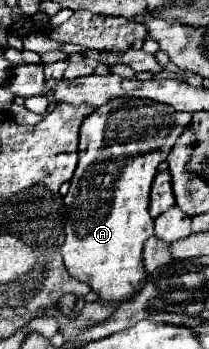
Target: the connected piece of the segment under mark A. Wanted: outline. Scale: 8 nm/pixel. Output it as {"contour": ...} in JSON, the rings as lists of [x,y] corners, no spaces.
{"contour":[[[110,99],[108,103],[96,107],[92,111],[92,115],[86,115],[84,117],[84,123],[80,123],[80,143],[78,143],[78,167],[74,171],[74,177],[70,179],[70,191],[68,195],[64,197],[64,205],[66,205],[66,223],[64,223],[64,233],[66,233],[66,241],[61,247],[61,254],[63,257],[64,265],[72,277],[76,277],[78,281],[84,281],[88,283],[98,295],[100,295],[100,301],[102,303],[108,303],[108,301],[124,301],[128,299],[134,291],[136,291],[136,283],[140,283],[142,279],[148,277],[148,273],[144,271],[144,265],[142,265],[142,245],[148,237],[152,237],[154,233],[154,219],[152,215],[148,213],[148,195],[150,195],[150,185],[152,185],[152,179],[156,175],[156,167],[160,161],[166,159],[168,151],[172,149],[172,145],[176,143],[182,127],[186,123],[192,121],[192,115],[190,113],[180,113],[176,111],[174,107],[170,105],[164,105],[164,103],[158,103],[158,101],[150,101],[150,99]]]}

